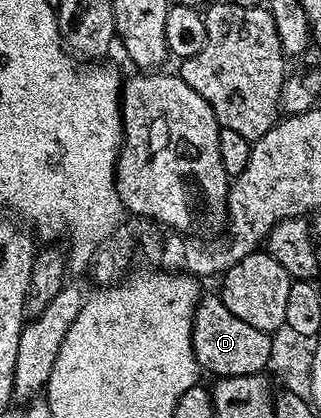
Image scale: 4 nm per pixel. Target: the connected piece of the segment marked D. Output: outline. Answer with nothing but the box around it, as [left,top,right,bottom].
[193,296,271,378]

